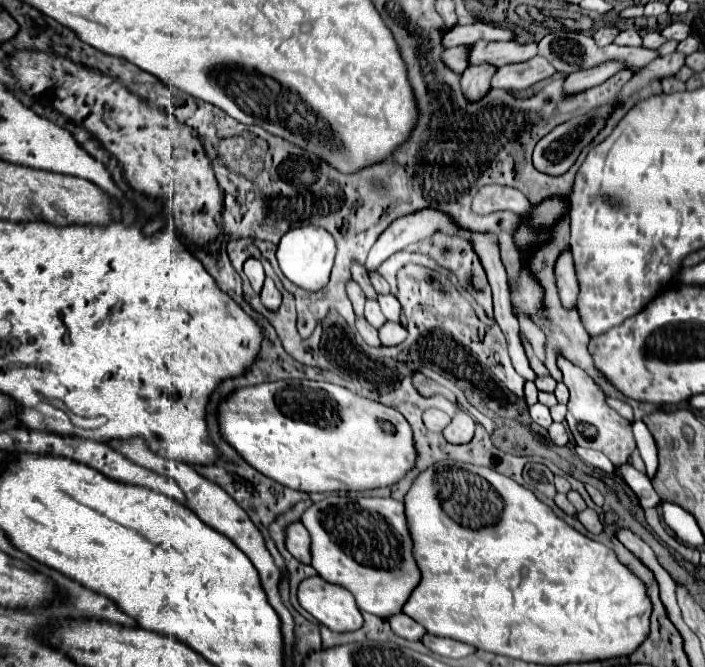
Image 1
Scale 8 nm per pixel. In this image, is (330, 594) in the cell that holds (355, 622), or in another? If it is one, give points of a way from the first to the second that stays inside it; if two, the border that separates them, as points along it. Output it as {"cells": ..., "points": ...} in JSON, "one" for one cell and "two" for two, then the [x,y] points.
{"cells":"one","points":[[355,626],[345,619]]}

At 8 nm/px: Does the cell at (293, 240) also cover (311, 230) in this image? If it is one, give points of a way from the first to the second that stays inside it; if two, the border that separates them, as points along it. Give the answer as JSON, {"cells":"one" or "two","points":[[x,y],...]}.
{"cells":"one","points":[[306,243]]}

